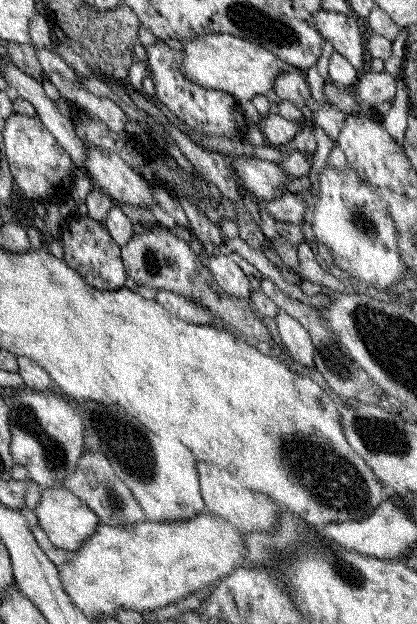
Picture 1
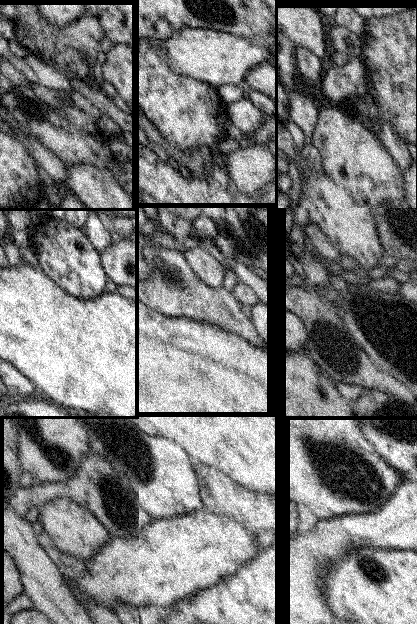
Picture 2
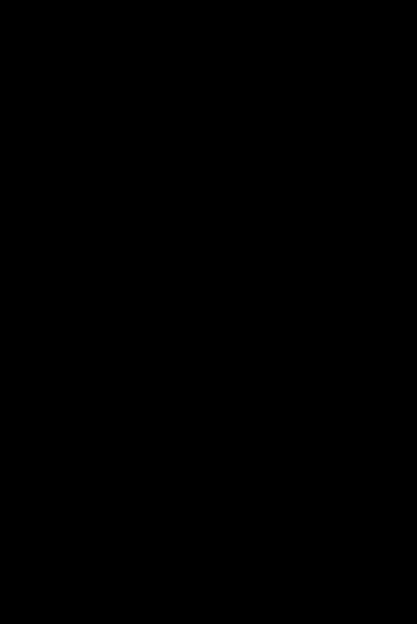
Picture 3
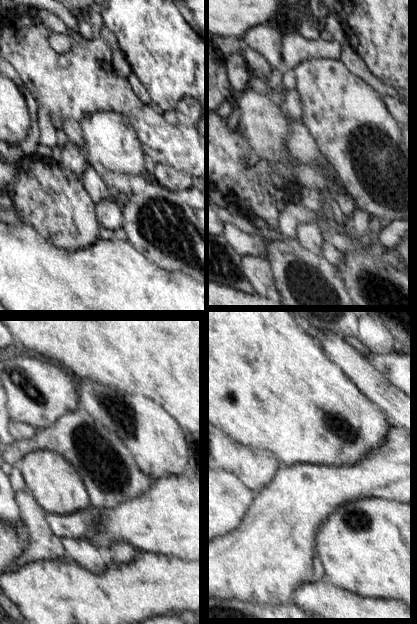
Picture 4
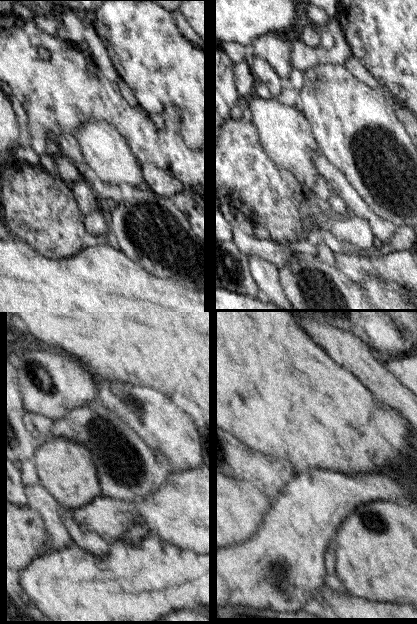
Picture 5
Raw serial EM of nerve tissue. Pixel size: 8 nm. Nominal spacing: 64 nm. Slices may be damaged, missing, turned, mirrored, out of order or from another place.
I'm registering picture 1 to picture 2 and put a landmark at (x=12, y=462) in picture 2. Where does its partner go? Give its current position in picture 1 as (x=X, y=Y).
(x=15, y=452)

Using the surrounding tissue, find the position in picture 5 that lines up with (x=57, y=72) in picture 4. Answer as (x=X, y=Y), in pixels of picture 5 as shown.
(x=43, y=78)

